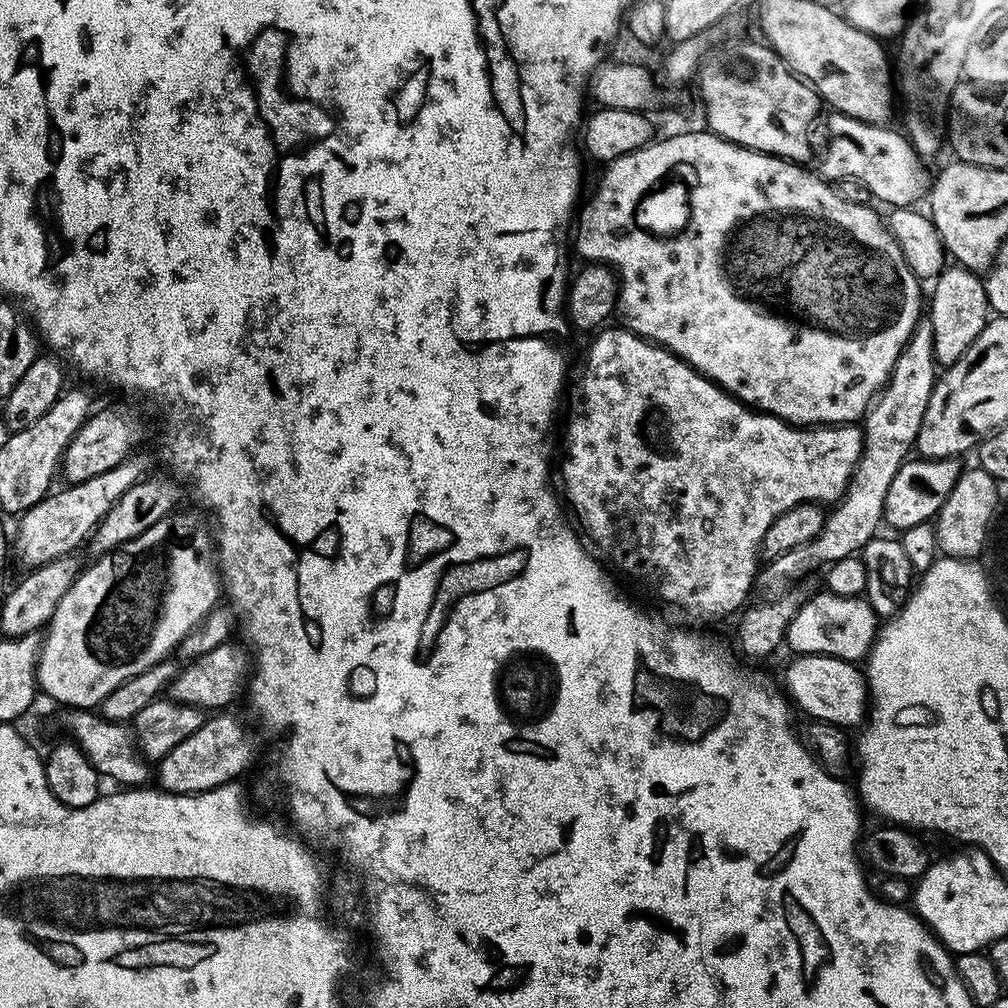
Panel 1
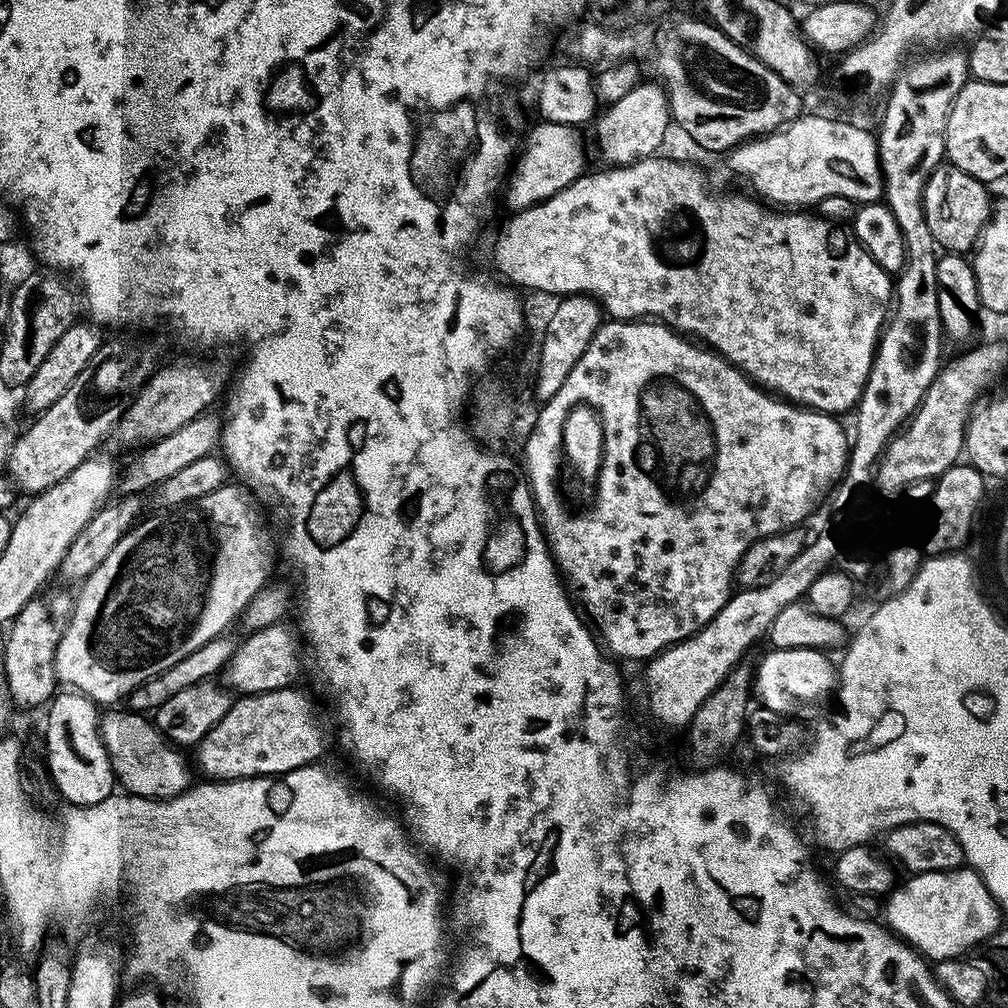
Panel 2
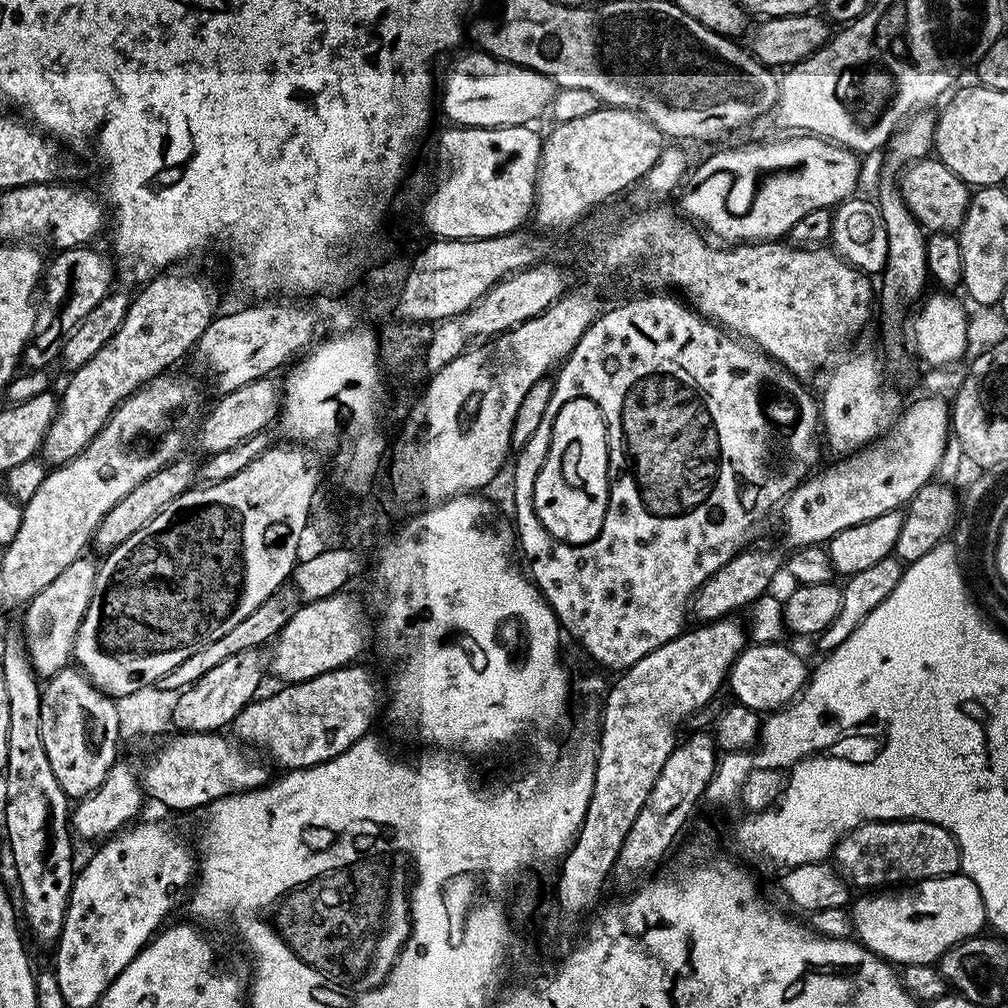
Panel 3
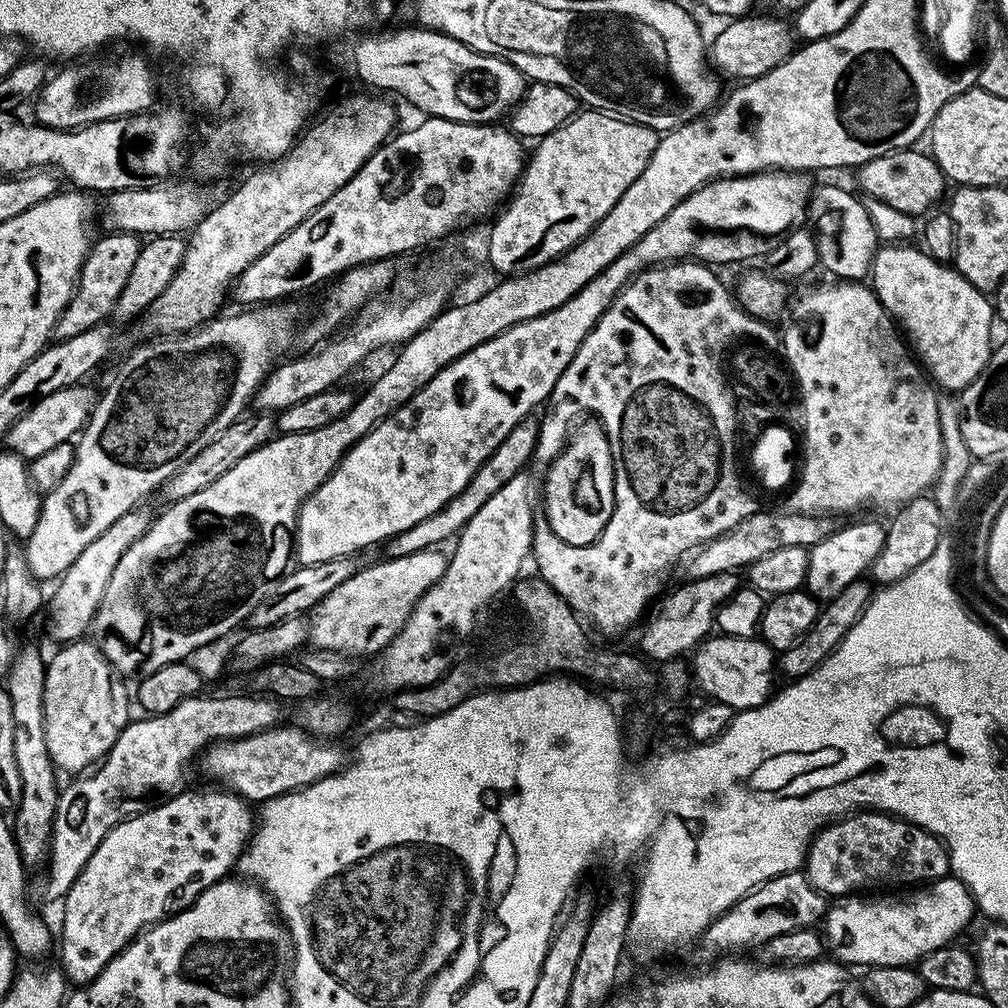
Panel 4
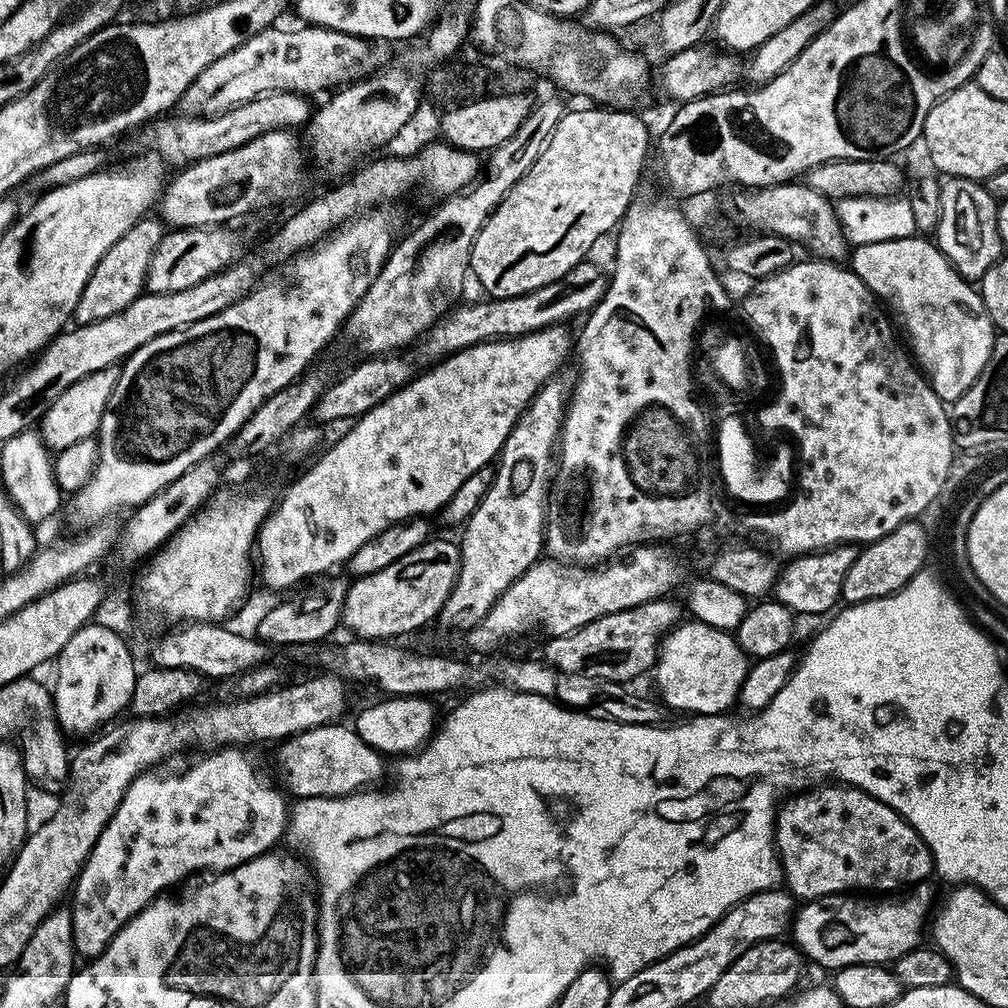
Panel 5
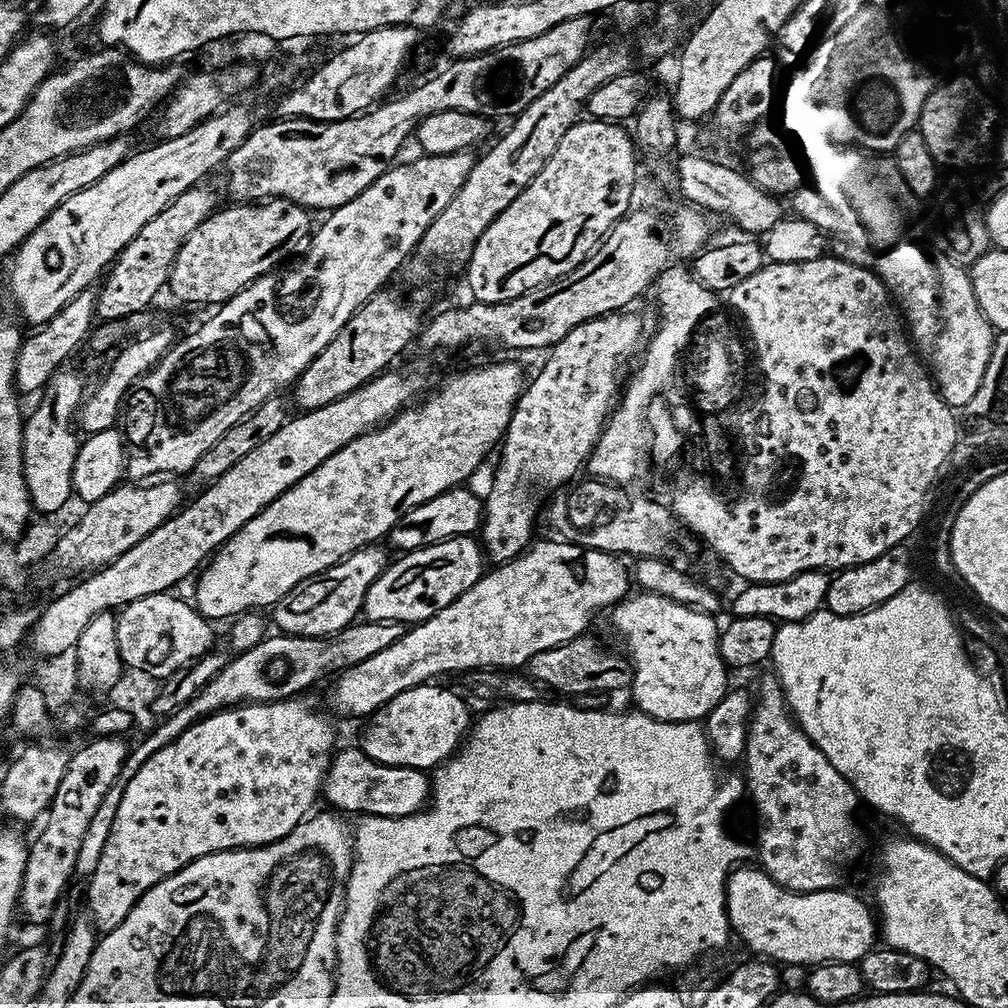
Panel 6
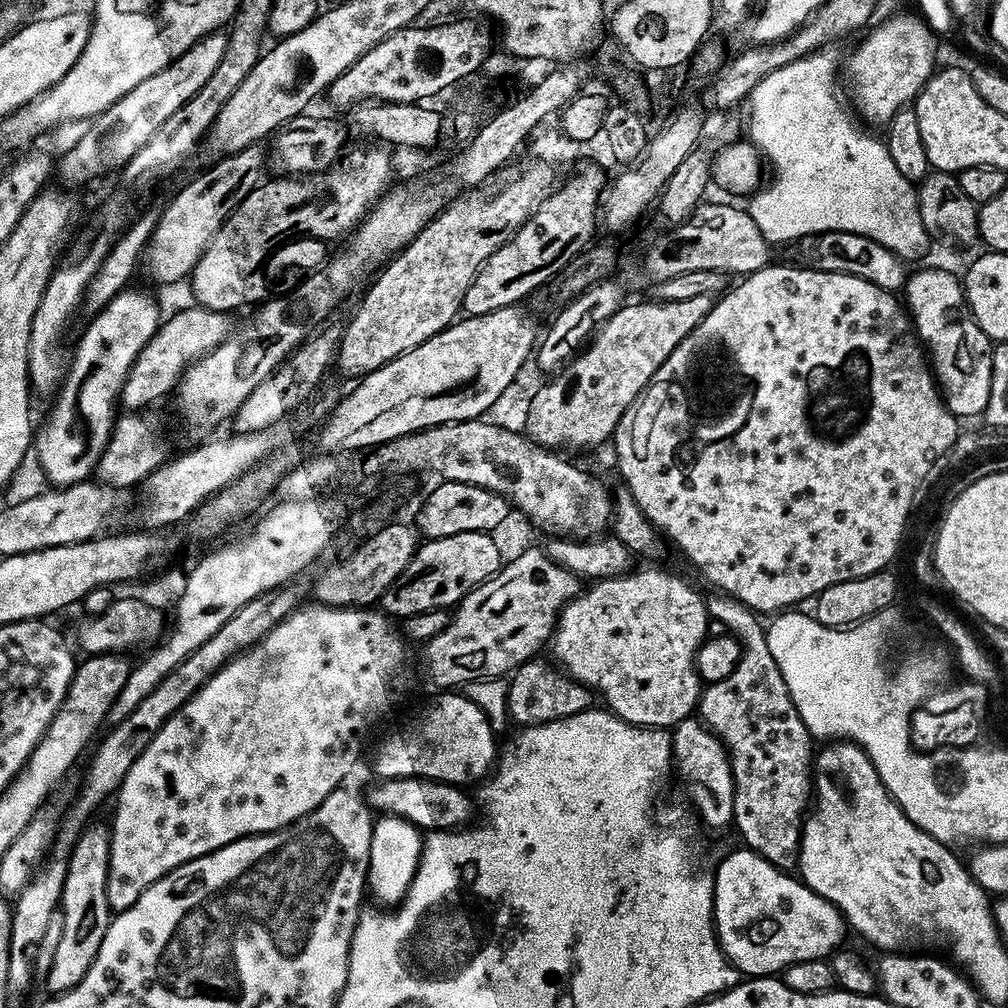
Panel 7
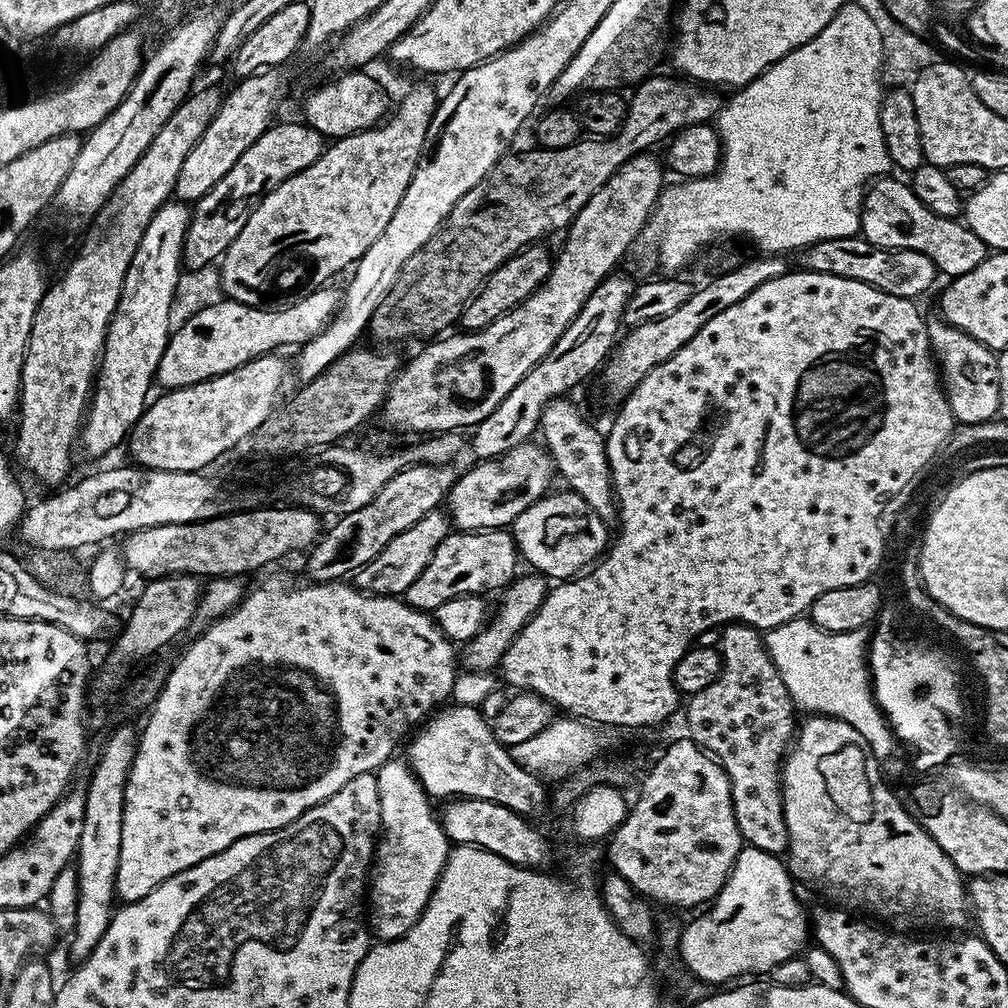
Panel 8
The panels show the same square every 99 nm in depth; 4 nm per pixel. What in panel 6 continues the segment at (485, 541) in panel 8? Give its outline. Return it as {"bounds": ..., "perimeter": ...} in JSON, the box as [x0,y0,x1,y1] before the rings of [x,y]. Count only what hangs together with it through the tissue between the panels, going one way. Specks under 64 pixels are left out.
{"bounds":[363,536,486,626],"perimeter":[[[455,536],[453,540],[405,552],[399,557],[401,560],[393,559],[370,586],[364,599],[363,615],[368,615],[365,617],[372,622],[388,620],[411,626],[438,614],[438,610],[450,606],[450,602],[478,583],[486,571],[485,553],[474,541],[472,536]]]}

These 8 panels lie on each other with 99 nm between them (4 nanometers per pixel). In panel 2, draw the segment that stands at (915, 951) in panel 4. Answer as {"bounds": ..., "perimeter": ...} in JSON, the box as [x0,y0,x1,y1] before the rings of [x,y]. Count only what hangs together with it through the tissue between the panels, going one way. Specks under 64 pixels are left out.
{"bounds":[882,866,1000,961],"perimeter":[[[971,866],[949,872],[912,874],[907,879],[904,888],[902,884],[887,893],[882,920],[905,944],[912,945],[929,961],[963,957],[976,945],[1000,931],[1000,907],[996,905],[996,899],[984,885],[982,877]]]}

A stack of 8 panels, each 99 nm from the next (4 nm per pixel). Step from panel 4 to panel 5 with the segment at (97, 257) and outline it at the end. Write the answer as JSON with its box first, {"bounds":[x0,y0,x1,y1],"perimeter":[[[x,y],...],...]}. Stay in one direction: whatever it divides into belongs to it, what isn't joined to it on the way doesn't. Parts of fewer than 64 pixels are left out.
{"bounds":[74,218,166,325],"perimeter":[[[145,218],[140,220],[94,266],[82,294],[78,298],[78,306],[74,313],[77,325],[89,324],[90,322],[102,322],[102,318],[110,318],[110,314],[118,314],[130,306],[145,291],[148,283],[148,271],[150,270],[150,258],[154,258],[154,250],[158,250],[158,244],[162,242],[166,225],[163,219]]]}

